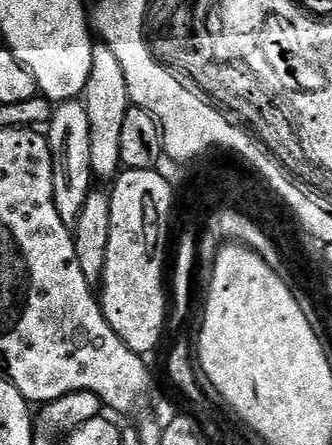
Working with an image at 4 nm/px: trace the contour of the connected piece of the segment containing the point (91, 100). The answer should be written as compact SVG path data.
M93 45L92 71L82 101L87 106L90 116L90 164L92 173L97 179L112 180L121 173L122 124L126 120L129 106L133 105L128 88L126 72L122 72L122 64L118 64L118 56L114 56L114 52L110 52L110 48L106 45Z

